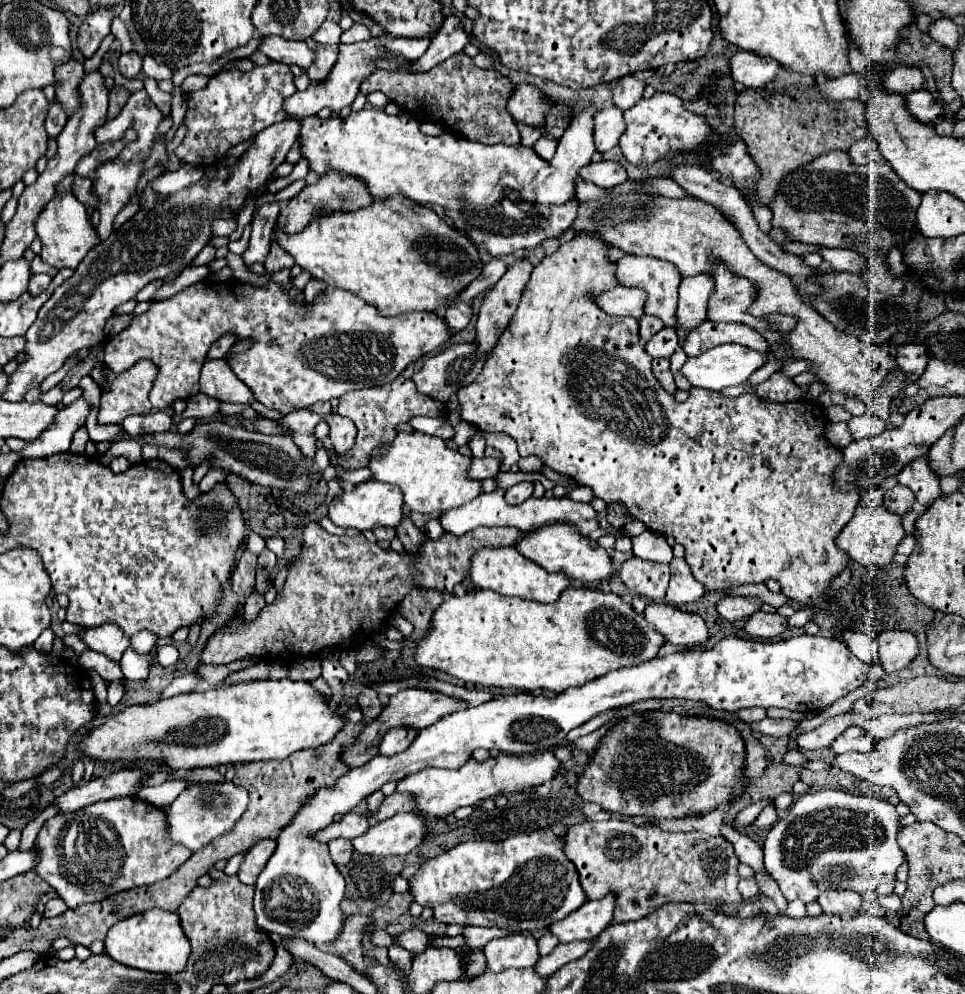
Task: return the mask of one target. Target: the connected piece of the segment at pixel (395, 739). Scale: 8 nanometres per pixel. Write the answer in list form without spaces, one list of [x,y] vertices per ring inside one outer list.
[[[394,728],[394,730],[388,730],[386,736],[382,738],[380,754],[384,754],[384,756],[400,754],[400,752],[404,752],[414,742],[416,736],[418,736],[418,732],[416,730],[410,730],[410,728]]]

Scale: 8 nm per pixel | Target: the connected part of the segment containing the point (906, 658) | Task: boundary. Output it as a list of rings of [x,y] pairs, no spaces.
[[[884,630],[878,634],[880,664],[886,672],[902,670],[918,654],[916,636],[904,630]]]

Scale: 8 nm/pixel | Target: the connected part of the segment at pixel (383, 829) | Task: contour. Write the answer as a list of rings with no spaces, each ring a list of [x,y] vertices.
[[[408,812],[378,822],[366,834],[354,838],[352,844],[360,854],[368,856],[404,856],[424,840],[424,834],[424,818]]]

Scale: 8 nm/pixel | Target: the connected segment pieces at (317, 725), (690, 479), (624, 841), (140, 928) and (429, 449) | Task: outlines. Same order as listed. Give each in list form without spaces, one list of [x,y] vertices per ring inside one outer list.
[[[290,678],[284,680],[254,680],[254,682],[238,682],[232,686],[218,686],[210,688],[206,692],[194,692],[194,694],[178,694],[168,700],[158,700],[152,706],[128,706],[120,714],[108,718],[102,726],[94,728],[88,732],[82,742],[80,742],[80,752],[86,754],[88,758],[102,760],[102,762],[114,762],[120,760],[122,764],[132,764],[132,762],[142,762],[142,760],[160,760],[166,762],[170,768],[206,768],[206,766],[220,766],[220,764],[244,764],[244,762],[254,762],[254,760],[274,760],[274,758],[288,758],[290,754],[304,750],[304,748],[318,748],[326,742],[330,742],[342,728],[344,728],[344,718],[328,706],[328,700],[320,690],[316,690],[310,682],[294,682]]]
[[[582,232],[582,234],[562,242],[560,248],[552,256],[544,256],[542,262],[534,266],[532,276],[522,292],[518,310],[514,312],[506,330],[500,334],[498,344],[494,346],[490,358],[486,360],[484,370],[480,372],[480,376],[472,384],[458,390],[462,420],[474,424],[478,430],[484,430],[484,432],[508,434],[510,438],[514,438],[518,442],[520,456],[530,456],[530,454],[538,456],[546,466],[550,466],[558,474],[572,478],[580,486],[592,488],[594,496],[602,498],[606,504],[612,504],[612,502],[622,504],[628,510],[628,514],[632,518],[644,522],[644,526],[648,530],[662,534],[662,536],[672,536],[678,544],[682,544],[686,548],[684,560],[690,564],[692,576],[706,590],[710,590],[710,592],[712,590],[728,590],[732,586],[754,584],[754,582],[764,582],[768,578],[774,578],[780,582],[782,592],[788,598],[792,598],[798,606],[816,608],[818,614],[816,614],[814,622],[818,622],[826,634],[836,638],[838,630],[850,628],[852,616],[844,614],[834,602],[828,600],[826,586],[848,564],[848,556],[842,550],[838,550],[834,540],[836,540],[836,534],[840,534],[840,530],[846,526],[846,522],[852,518],[854,510],[858,508],[860,494],[858,494],[858,490],[840,492],[834,488],[832,476],[834,476],[834,468],[842,462],[842,450],[830,446],[824,438],[824,430],[828,426],[828,418],[824,414],[824,408],[820,408],[820,404],[812,402],[812,400],[808,400],[808,402],[798,400],[798,402],[784,402],[784,404],[764,402],[764,400],[758,400],[758,396],[752,392],[744,392],[738,398],[726,398],[718,392],[702,390],[696,386],[690,388],[688,400],[676,402],[674,396],[668,394],[652,374],[652,368],[650,368],[652,358],[648,356],[648,352],[640,344],[638,320],[608,316],[594,302],[596,296],[618,286],[616,264],[608,258],[608,250],[610,250],[610,244],[606,244],[602,238]]]
[[[620,820],[606,822],[582,822],[568,830],[566,834],[566,856],[576,864],[580,874],[580,884],[590,900],[604,898],[608,892],[616,892],[616,910],[612,924],[638,920],[648,914],[650,908],[662,906],[670,900],[676,902],[722,902],[736,904],[742,900],[738,892],[738,856],[734,846],[724,836],[708,836],[704,832],[670,832],[662,830],[658,824],[650,824],[650,830]]]
[[[152,908],[114,924],[106,936],[106,954],[130,968],[176,974],[186,968],[186,960],[190,956],[190,942],[180,926],[180,916],[176,912]]]
[[[414,432],[398,434],[394,444],[384,450],[384,456],[374,456],[368,468],[374,472],[376,480],[396,484],[404,492],[406,510],[420,514],[436,514],[462,506],[482,494],[482,482],[472,480],[468,476],[468,466],[470,458],[446,448],[444,440]]]

